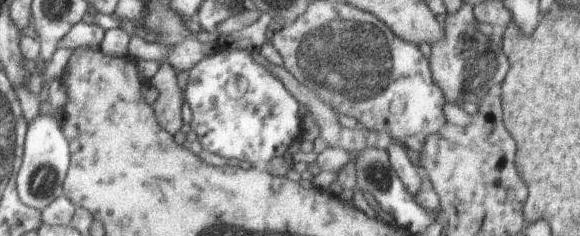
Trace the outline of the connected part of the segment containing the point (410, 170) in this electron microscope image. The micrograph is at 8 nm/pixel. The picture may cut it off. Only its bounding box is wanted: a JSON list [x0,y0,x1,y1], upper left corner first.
[386,139,423,198]

